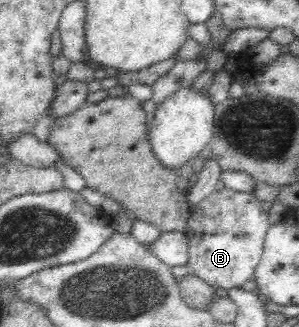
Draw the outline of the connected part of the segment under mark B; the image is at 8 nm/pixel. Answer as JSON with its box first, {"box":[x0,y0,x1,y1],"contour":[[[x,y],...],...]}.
{"box":[185,190,271,289],"contour":[[[215,190],[194,209],[188,220],[185,235],[189,246],[189,271],[215,289],[248,286],[254,280],[255,267],[261,260],[271,227],[268,216],[268,210],[252,192]]]}

